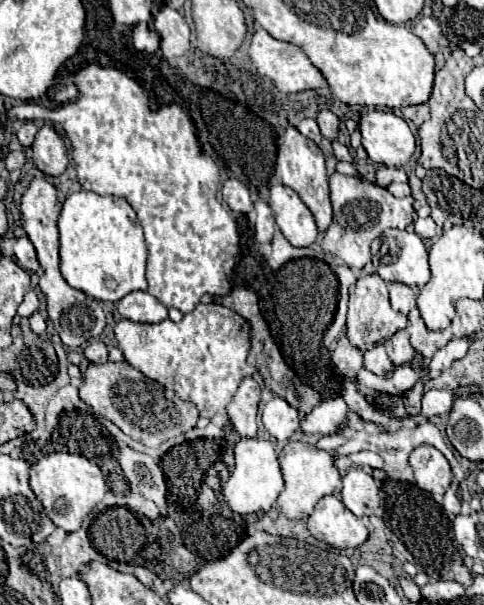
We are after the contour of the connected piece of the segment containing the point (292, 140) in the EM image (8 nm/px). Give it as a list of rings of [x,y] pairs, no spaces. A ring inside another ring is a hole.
[[[289,126],[285,130],[285,138],[283,138],[283,144],[279,146],[277,150],[277,162],[275,162],[275,178],[293,188],[295,192],[303,192],[307,188],[313,188],[311,194],[305,194],[301,196],[301,200],[307,204],[309,210],[313,211],[313,216],[317,227],[320,232],[325,232],[332,223],[333,209],[331,200],[329,200],[329,188],[327,188],[327,168],[325,168],[325,156],[323,152],[319,150],[319,146],[315,142],[311,142],[309,138],[303,138],[303,134],[299,134],[297,128]],[[315,196],[315,200],[313,200]]]

